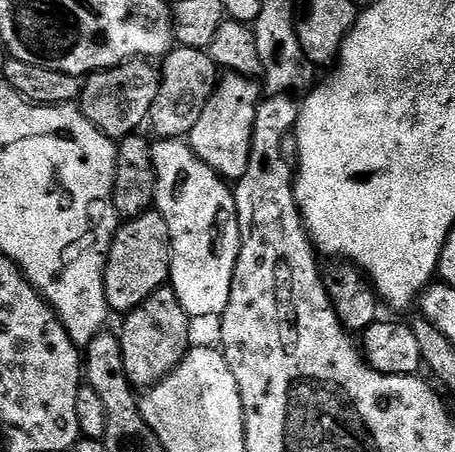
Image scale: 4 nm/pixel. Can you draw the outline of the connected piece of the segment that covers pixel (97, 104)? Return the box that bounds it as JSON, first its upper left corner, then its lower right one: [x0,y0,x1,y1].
[79,60,161,140]

